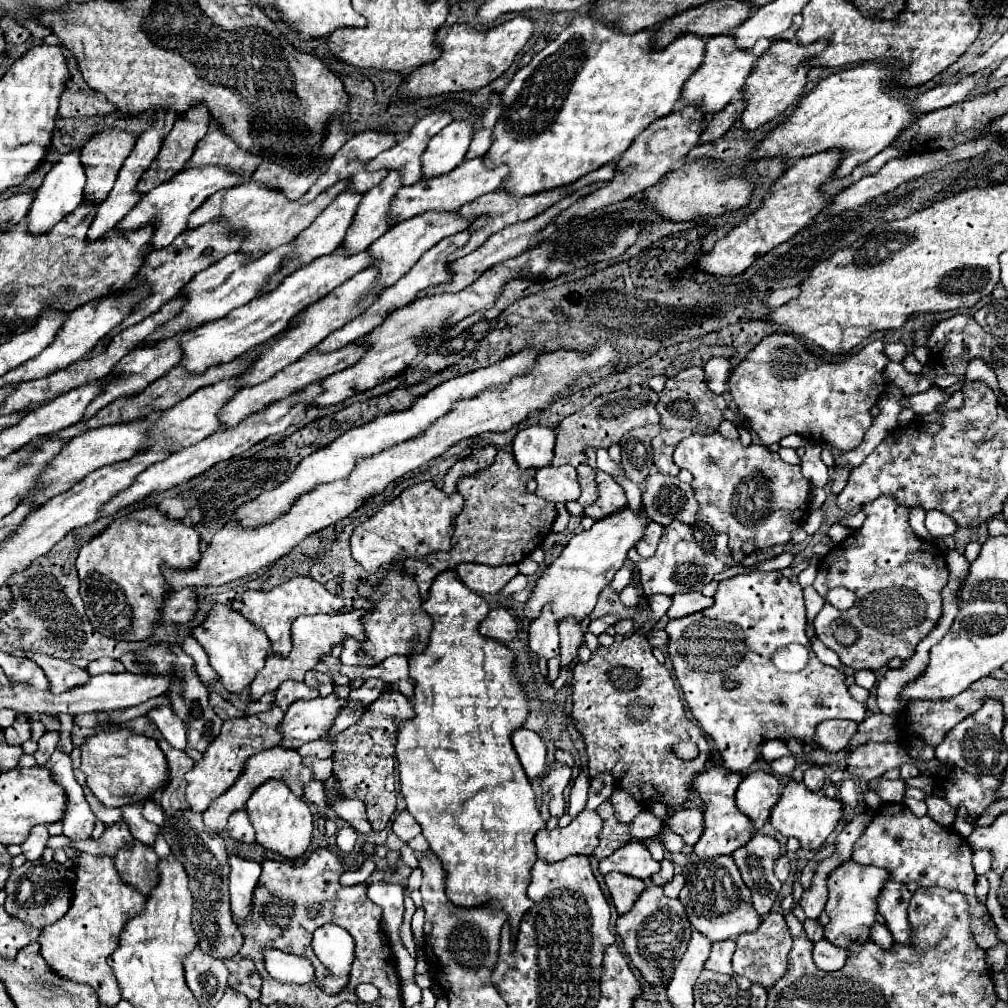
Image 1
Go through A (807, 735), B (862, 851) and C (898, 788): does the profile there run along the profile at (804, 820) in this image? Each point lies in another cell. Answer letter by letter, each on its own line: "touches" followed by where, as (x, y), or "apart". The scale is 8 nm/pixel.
A: apart
B: apart
C: apart

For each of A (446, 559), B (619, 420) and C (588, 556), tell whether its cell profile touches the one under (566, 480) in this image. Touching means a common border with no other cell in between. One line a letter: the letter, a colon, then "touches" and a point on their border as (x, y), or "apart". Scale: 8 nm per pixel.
A: touches (544, 498)
B: touches (564, 464)
C: apart

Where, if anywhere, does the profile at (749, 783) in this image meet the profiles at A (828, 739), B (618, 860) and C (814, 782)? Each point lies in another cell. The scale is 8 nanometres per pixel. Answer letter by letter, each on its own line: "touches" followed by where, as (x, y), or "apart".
A: apart
B: apart
C: apart

